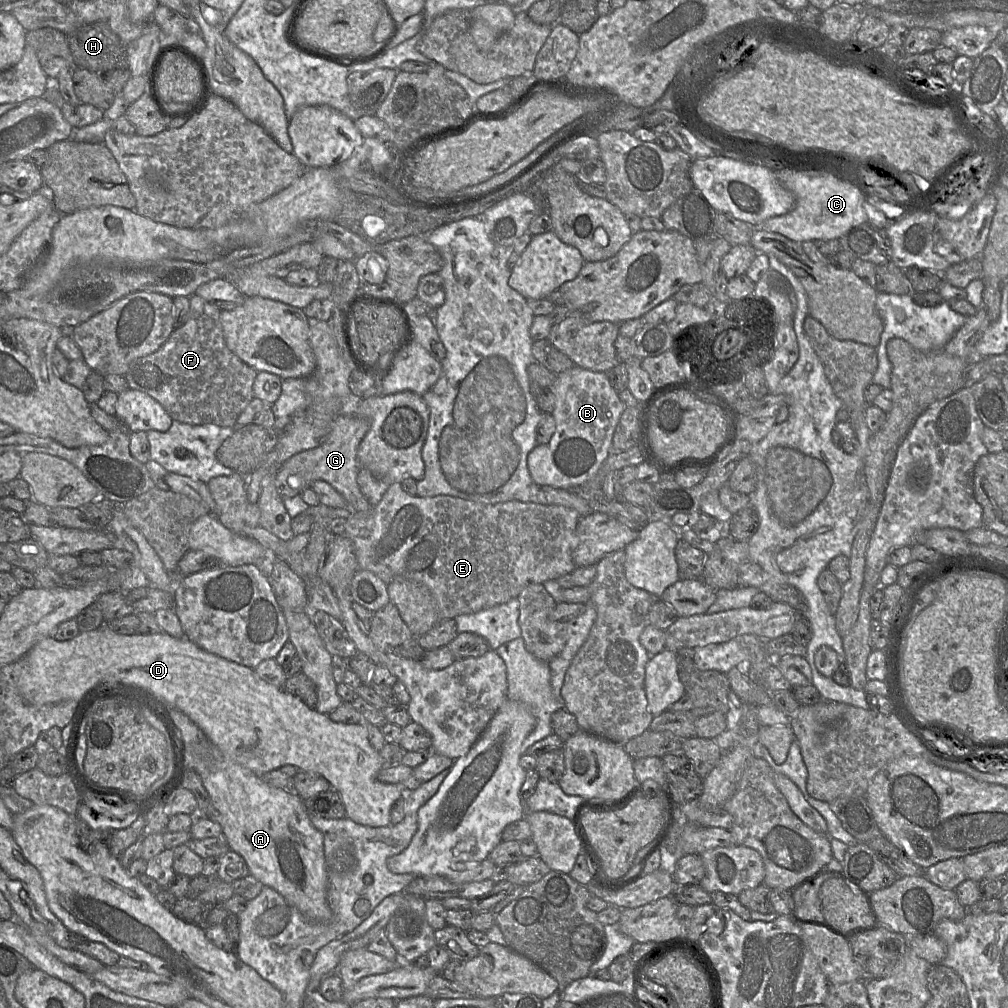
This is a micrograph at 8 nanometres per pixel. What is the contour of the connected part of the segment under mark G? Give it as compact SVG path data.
M339 415L335 418L331 432L324 442L316 448L299 452L289 458L276 473L276 489L282 500L300 495L305 489L322 480L329 483L347 502L353 512L366 512L371 504L362 494L357 483L359 465L357 450L360 442L370 429L370 421L355 415Z

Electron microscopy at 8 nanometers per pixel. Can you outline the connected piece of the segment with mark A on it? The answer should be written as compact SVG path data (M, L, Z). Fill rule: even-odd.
M206 737L192 745L192 769L203 782L211 799L211 817L219 823L230 850L245 860L249 874L264 886L277 891L305 917L317 922L329 921L332 911L327 901L328 877L325 868L323 834L317 830L307 814L303 800L293 791L268 785L243 766L227 760Z

